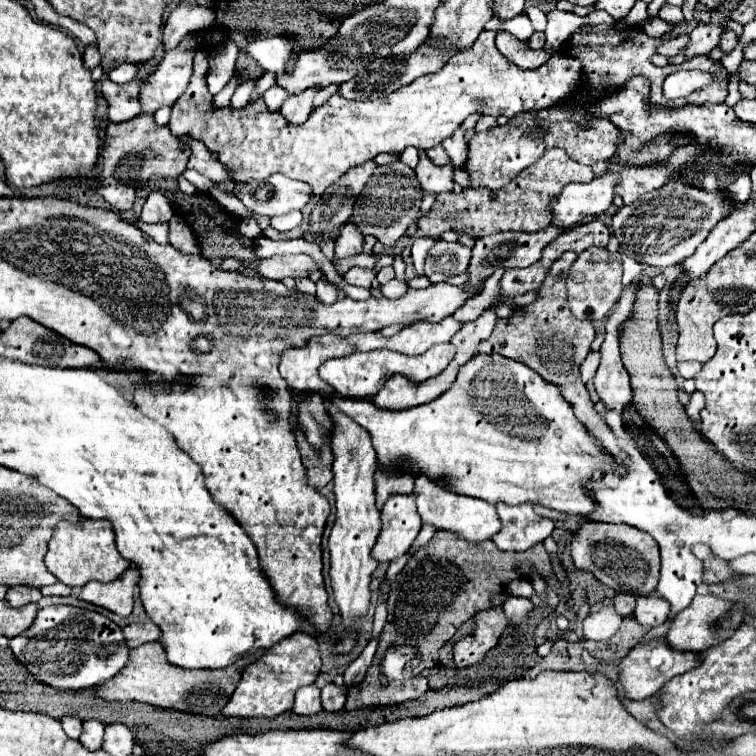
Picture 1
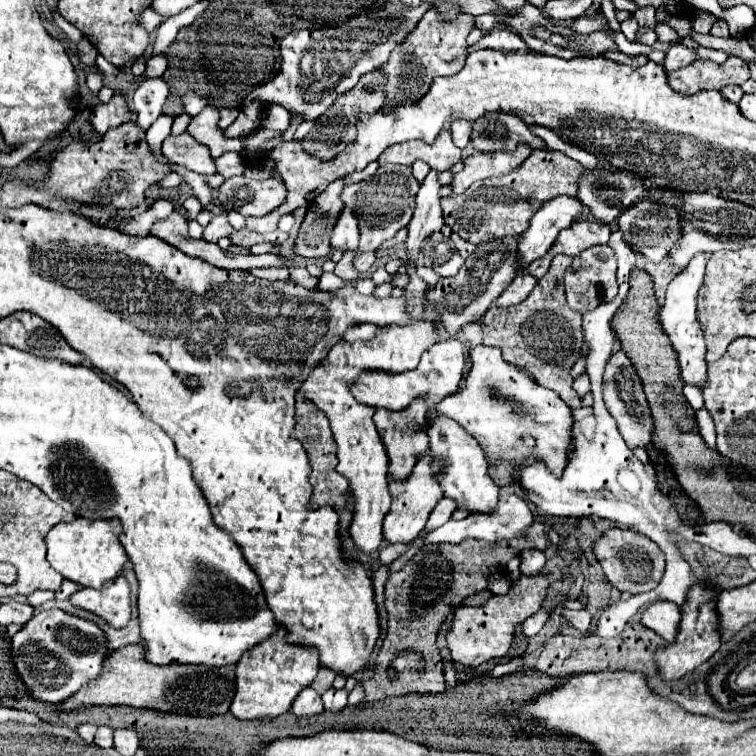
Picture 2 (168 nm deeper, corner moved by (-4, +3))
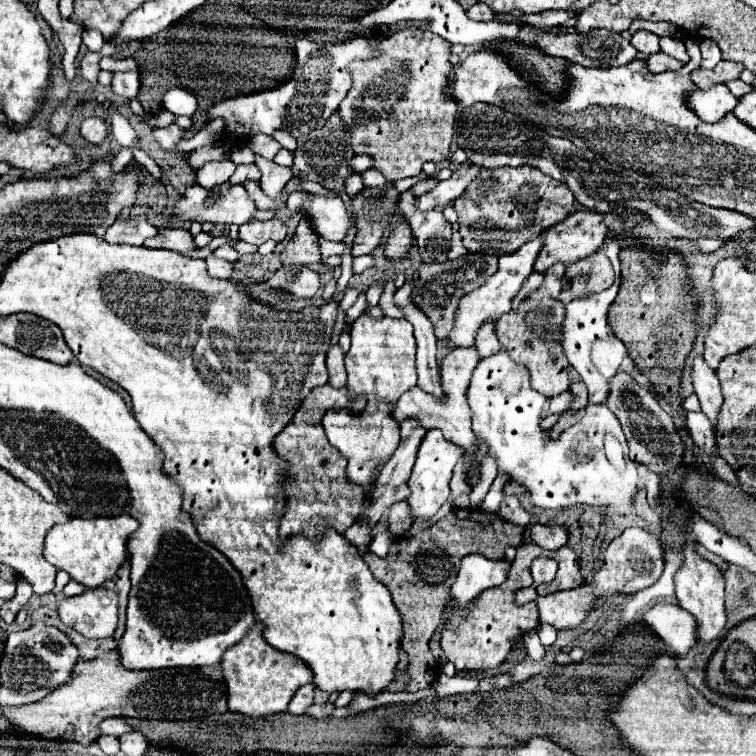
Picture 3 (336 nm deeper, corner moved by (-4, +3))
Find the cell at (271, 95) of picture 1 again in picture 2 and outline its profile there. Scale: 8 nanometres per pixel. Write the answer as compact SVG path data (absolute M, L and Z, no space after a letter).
M269 106L261 118L261 126L275 132L285 132L291 126L291 114L285 108Z

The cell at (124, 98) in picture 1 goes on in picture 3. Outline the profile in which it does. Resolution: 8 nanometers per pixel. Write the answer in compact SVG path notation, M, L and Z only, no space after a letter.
M101 116L85 118L81 124L81 136L91 144L101 144L109 134L109 124Z

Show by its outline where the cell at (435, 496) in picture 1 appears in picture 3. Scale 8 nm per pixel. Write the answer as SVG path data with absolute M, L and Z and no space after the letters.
M451 348L439 366L441 385L444 391L443 400L437 400L435 396L423 392L419 386L415 386L413 390L407 390L393 406L393 416L399 422L405 418L415 418L421 422L423 428L440 429L449 442L453 442L465 450L463 452L463 460L467 466L465 480L469 486L475 486L481 478L481 462L475 460L477 444L475 444L475 432L471 430L471 410L469 410L469 404L465 398L471 374L473 374L477 364L479 364L479 354L475 348Z

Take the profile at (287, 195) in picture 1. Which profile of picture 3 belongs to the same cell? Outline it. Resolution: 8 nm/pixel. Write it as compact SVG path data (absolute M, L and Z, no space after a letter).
M195 184L195 186L189 186L185 190L185 194L177 200L173 224L183 222L183 220L197 220L201 224L203 222L213 222L213 224L245 224L245 222L253 220L255 212L257 212L257 206L249 198L247 190L241 184L235 184L235 186L221 184L221 186L215 186L211 190Z

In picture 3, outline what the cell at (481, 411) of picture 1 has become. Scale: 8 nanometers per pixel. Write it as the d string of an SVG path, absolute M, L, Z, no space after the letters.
M493 324L481 326L481 330L477 332L475 348L477 348L477 352L479 352L481 358L493 356L493 354L497 354L497 350L501 350L501 346L497 342L497 336L493 336Z

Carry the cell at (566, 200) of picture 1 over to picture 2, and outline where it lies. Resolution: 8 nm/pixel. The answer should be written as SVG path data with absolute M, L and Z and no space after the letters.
M569 196L549 200L537 210L537 214L529 220L529 228L521 234L517 244L519 274L525 272L533 260L541 258L551 248L561 230L569 228L571 222L581 218L581 210L583 204L577 198Z

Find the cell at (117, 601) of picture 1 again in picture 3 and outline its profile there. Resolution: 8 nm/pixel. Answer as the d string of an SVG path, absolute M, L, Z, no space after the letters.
M107 588L85 590L79 596L65 598L57 608L61 620L89 638L107 638L115 634L119 600L117 592Z

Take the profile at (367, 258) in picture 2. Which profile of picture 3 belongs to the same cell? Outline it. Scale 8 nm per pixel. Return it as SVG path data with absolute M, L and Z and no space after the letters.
M323 238L319 239L319 247L321 252L321 260L325 260L328 256L339 255L343 256L343 252L347 250L347 246L343 242L332 242L324 240Z

